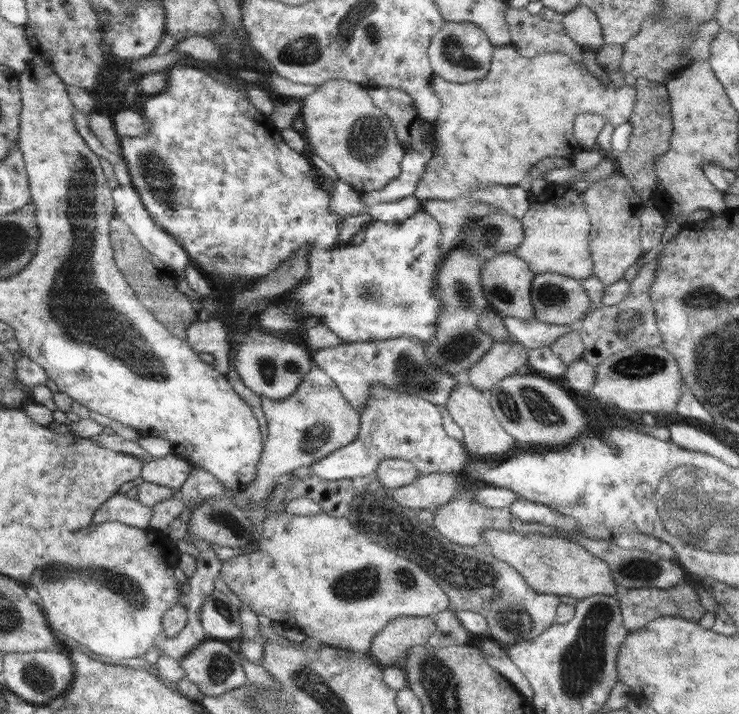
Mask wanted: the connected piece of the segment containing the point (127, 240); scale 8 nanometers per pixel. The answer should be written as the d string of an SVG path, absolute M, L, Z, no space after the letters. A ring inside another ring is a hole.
M116 210L110 219L110 242L114 250L115 264L126 283L133 288L136 298L139 298L140 302L154 315L154 318L160 321L173 335L185 339L186 328L196 318L201 318L201 314L196 310L196 304L176 289L176 284L179 281L176 274L173 274L160 259L144 249L144 246L139 243Z

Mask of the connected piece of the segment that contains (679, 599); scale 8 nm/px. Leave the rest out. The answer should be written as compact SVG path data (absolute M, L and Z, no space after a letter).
M684 582L682 585L668 588L668 590L660 590L658 588L641 588L627 589L620 591L616 595L618 604L620 604L621 616L623 617L623 626L629 632L640 632L647 628L647 625L658 619L659 617L679 617L685 620L698 623L707 612L702 606L700 596L696 592L696 588Z

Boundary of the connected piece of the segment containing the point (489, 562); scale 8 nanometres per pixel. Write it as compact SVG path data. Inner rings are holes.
M375 475L354 482L356 494L347 517L351 526L370 542L425 569L448 595L450 610L470 610L484 616L489 627L486 634L503 649L524 639L534 640L555 623L561 603L558 595L536 592L514 567L495 558L486 545L459 546L449 542L436 529L422 522L413 509L398 505L393 498L394 489L385 487Z

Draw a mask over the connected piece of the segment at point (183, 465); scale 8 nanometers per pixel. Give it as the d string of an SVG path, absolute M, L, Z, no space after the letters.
M170 452L162 459L152 458L142 463L140 480L178 491L186 482L192 466L177 453Z

